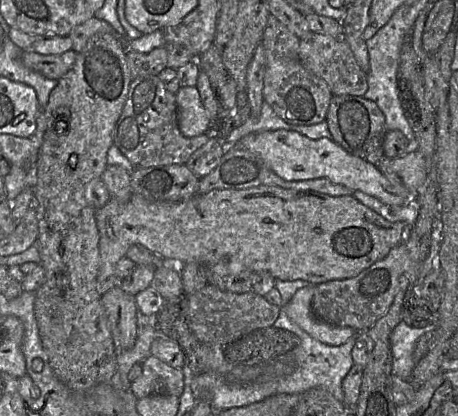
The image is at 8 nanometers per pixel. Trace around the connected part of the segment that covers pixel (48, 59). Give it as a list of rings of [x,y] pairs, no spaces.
[[[24,51],[24,65],[50,79],[60,79],[74,65],[78,52],[66,51],[62,54],[44,55],[33,51]]]

